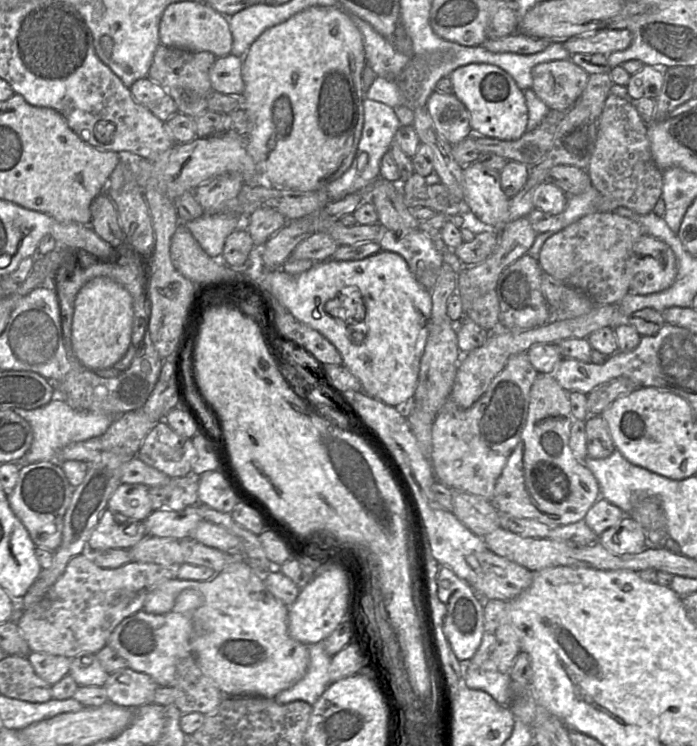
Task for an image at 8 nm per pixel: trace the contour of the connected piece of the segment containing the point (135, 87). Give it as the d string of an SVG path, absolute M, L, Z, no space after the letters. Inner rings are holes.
M149 77L139 79L129 89L133 98L139 104L146 107L163 122L178 113L173 98Z

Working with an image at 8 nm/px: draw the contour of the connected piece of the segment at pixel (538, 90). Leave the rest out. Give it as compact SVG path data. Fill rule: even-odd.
M570 58L537 64L531 72L532 90L551 110L569 110L586 87L589 74Z

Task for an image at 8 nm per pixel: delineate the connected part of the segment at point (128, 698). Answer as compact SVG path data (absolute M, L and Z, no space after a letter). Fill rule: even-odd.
M130 667L109 674L103 685L108 701L131 708L152 704L157 687L149 675Z

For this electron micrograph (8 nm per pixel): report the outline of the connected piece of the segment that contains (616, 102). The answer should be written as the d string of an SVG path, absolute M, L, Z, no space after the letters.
M608 95L599 118L596 145L585 170L598 190L593 200L595 212L615 212L620 206L641 215L653 211L662 195L663 170L653 159L647 124L630 101Z

